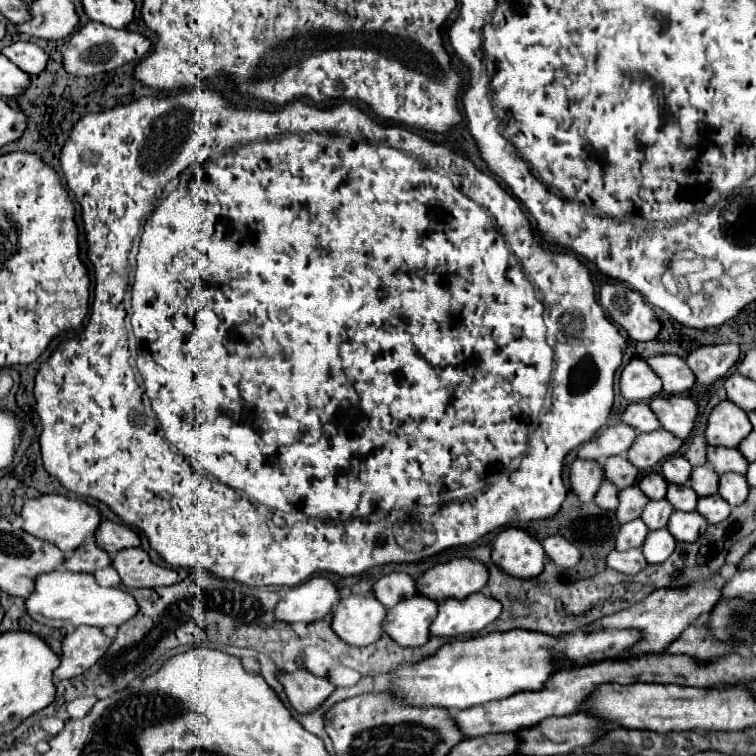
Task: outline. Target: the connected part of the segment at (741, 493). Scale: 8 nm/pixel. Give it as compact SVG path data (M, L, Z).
M725 473L719 477L719 491L717 491L731 507L737 507L745 501L749 493L749 485L745 483L745 477L739 473Z

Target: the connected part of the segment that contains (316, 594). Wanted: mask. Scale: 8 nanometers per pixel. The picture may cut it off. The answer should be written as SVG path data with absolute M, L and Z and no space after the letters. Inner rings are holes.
M311 577L309 581L283 593L275 605L273 615L283 623L311 623L331 613L333 603L339 601L339 589L325 577Z

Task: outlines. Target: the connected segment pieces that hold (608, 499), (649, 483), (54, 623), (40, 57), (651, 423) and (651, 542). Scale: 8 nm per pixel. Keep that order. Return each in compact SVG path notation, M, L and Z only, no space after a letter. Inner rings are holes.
M603 481L597 495L595 495L595 503L605 511L615 511L619 505L617 493L619 493L619 489L615 485L611 485L609 481Z
M647 473L639 479L637 487L649 497L649 499L663 499L667 493L667 483L663 477L659 477L659 473Z
M55 569L51 573L41 573L35 577L35 589L25 599L25 609L33 621L43 623L47 627L67 629L67 631L79 625L119 627L139 611L137 601L123 589L101 587L95 583L95 579L89 573L73 573L73 571L63 571L63 569ZM41 615L45 619L41 619Z
M17 41L9 47L5 47L1 53L9 61L13 61L21 71L25 71L29 75L39 75L45 69L47 61L49 61L47 53L31 41Z
M631 403L625 409L625 413L621 415L621 421L641 433L649 433L649 431L659 429L659 421L647 403Z
M657 529L657 531L651 531L649 537L645 539L645 545L641 547L643 555L645 555L645 561L649 565L659 565L663 563L673 551L675 551L675 539L671 537L671 533L667 529Z

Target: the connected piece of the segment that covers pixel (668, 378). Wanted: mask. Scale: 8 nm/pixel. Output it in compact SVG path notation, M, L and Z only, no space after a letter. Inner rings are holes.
M655 355L647 359L647 365L663 381L663 391L667 395L679 395L693 387L693 371L687 369L685 361L677 355Z

